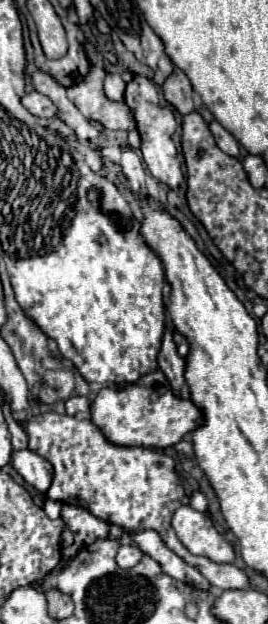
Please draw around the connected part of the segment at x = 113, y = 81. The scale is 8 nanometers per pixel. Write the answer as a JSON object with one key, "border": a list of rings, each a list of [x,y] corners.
{"border":[[[108,75],[106,77],[104,91],[106,91],[106,97],[110,101],[122,101],[124,99],[124,89],[126,89],[126,83],[120,75]]]}

